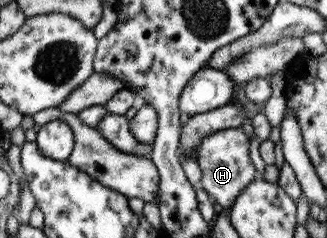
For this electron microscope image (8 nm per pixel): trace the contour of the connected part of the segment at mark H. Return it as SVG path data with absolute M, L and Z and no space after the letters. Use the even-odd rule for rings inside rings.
M234 127L210 133L194 148L192 156L201 172L200 184L217 209L228 210L238 193L254 179L254 166L248 157L248 141L244 131Z

